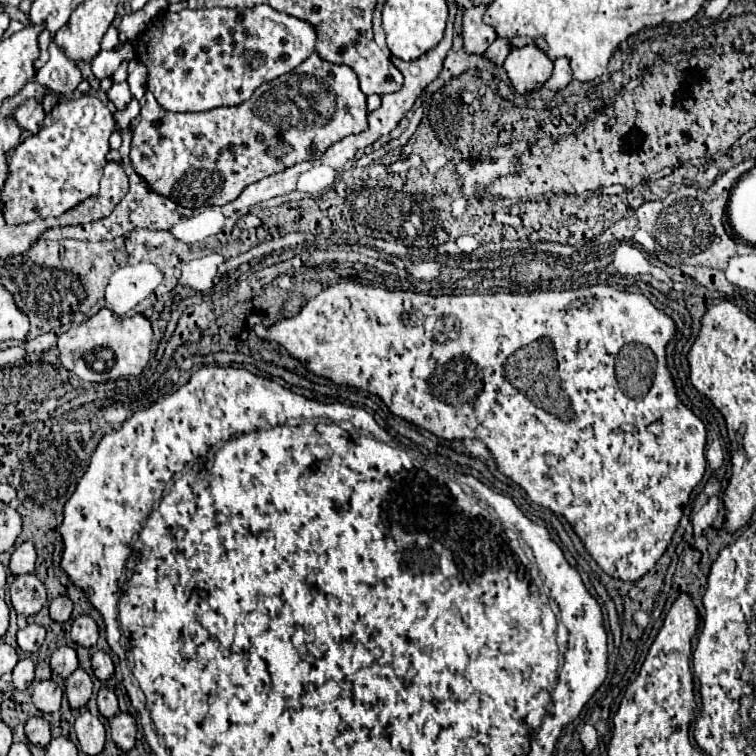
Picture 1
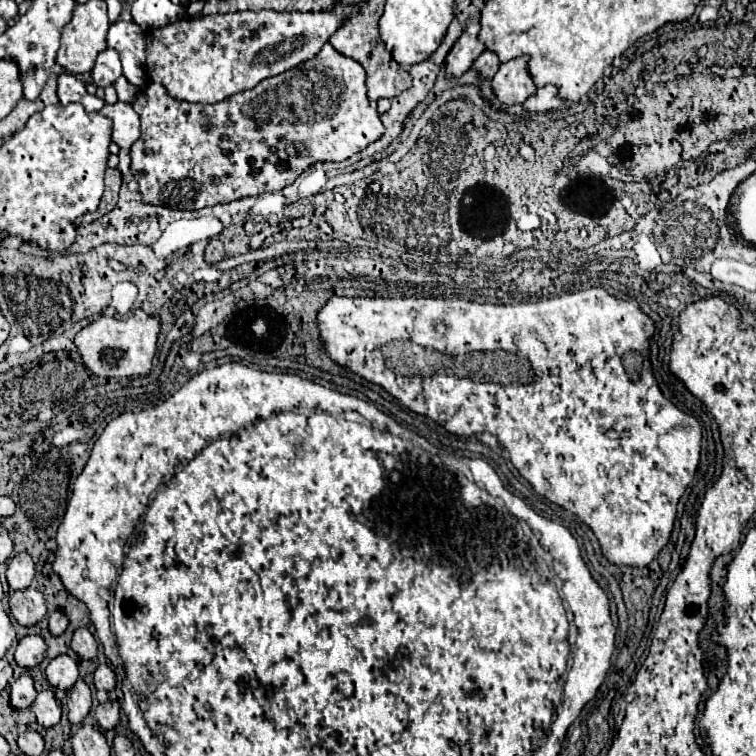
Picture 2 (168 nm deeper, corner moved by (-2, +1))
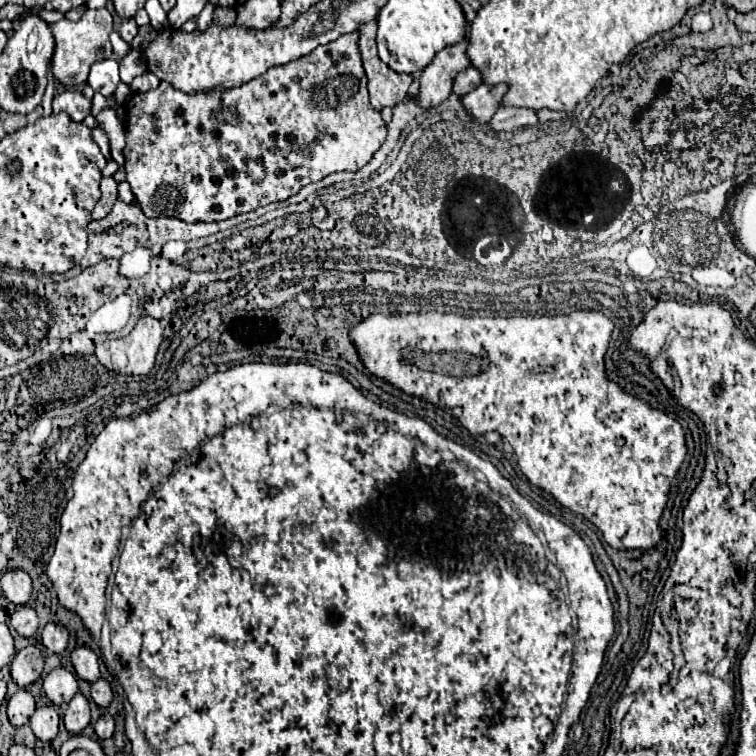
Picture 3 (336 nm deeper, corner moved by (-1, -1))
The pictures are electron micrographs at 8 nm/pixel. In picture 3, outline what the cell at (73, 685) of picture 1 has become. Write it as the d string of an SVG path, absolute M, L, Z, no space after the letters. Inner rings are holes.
M76 693L72 697L72 701L68 703L66 713L64 713L64 727L68 729L68 733L76 735L88 723L90 723L90 705L88 705L88 699L82 693Z

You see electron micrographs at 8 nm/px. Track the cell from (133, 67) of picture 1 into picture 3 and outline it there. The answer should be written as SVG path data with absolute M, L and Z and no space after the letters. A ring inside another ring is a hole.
M128 19L128 21L124 21L122 23L122 27L120 27L120 37L128 43L128 45L132 45L132 39L136 37L136 33L138 33L138 25L134 23L134 19Z

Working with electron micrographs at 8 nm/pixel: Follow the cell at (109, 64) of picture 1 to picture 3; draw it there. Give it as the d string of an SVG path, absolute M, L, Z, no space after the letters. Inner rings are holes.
M104 59L90 67L88 85L94 91L110 97L110 95L114 95L118 83L120 83L120 77L118 77L118 61L116 59Z

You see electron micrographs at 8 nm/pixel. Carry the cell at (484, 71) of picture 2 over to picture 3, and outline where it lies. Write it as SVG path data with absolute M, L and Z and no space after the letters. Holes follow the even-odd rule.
M470 65L468 69L464 69L464 71L460 71L460 73L456 75L454 93L466 95L466 93L474 91L478 85L482 85L482 71L476 69L474 65Z

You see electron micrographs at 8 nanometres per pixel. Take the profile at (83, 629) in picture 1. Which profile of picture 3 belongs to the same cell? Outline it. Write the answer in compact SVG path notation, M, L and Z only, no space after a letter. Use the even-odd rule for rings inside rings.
M76 647L70 655L72 665L78 673L78 677L94 683L96 679L100 679L100 671L98 671L98 657L90 647Z

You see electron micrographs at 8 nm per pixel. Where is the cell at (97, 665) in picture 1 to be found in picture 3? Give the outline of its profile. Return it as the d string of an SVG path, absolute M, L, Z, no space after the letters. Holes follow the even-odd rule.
M98 679L92 683L92 699L96 705L108 707L108 703L112 701L112 689L106 679Z

